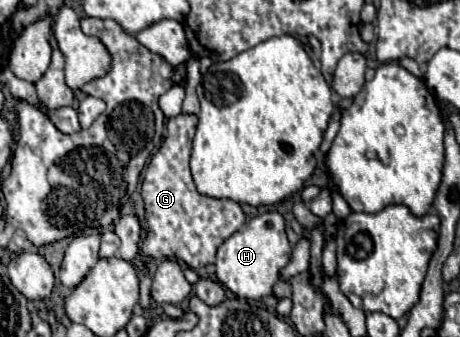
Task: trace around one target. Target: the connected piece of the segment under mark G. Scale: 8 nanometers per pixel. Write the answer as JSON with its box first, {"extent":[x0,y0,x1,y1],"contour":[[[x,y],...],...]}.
{"extent":[141,114,245,270],"contour":[[[179,114],[167,120],[167,136],[155,156],[151,156],[147,172],[141,182],[141,198],[145,202],[147,236],[141,252],[149,258],[183,260],[189,268],[199,270],[215,262],[215,252],[231,234],[245,224],[241,206],[229,198],[211,198],[197,192],[191,172],[189,156],[197,128],[195,114]]]}

